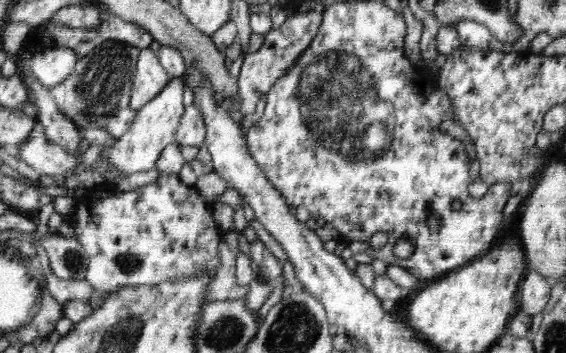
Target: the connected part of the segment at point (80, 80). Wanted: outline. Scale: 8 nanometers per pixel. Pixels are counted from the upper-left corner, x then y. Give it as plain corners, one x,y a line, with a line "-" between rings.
106,40
96,45
86,57
77,59
74,73
66,81
51,89
52,100
78,127
105,127
111,117
129,107
140,50
118,40

